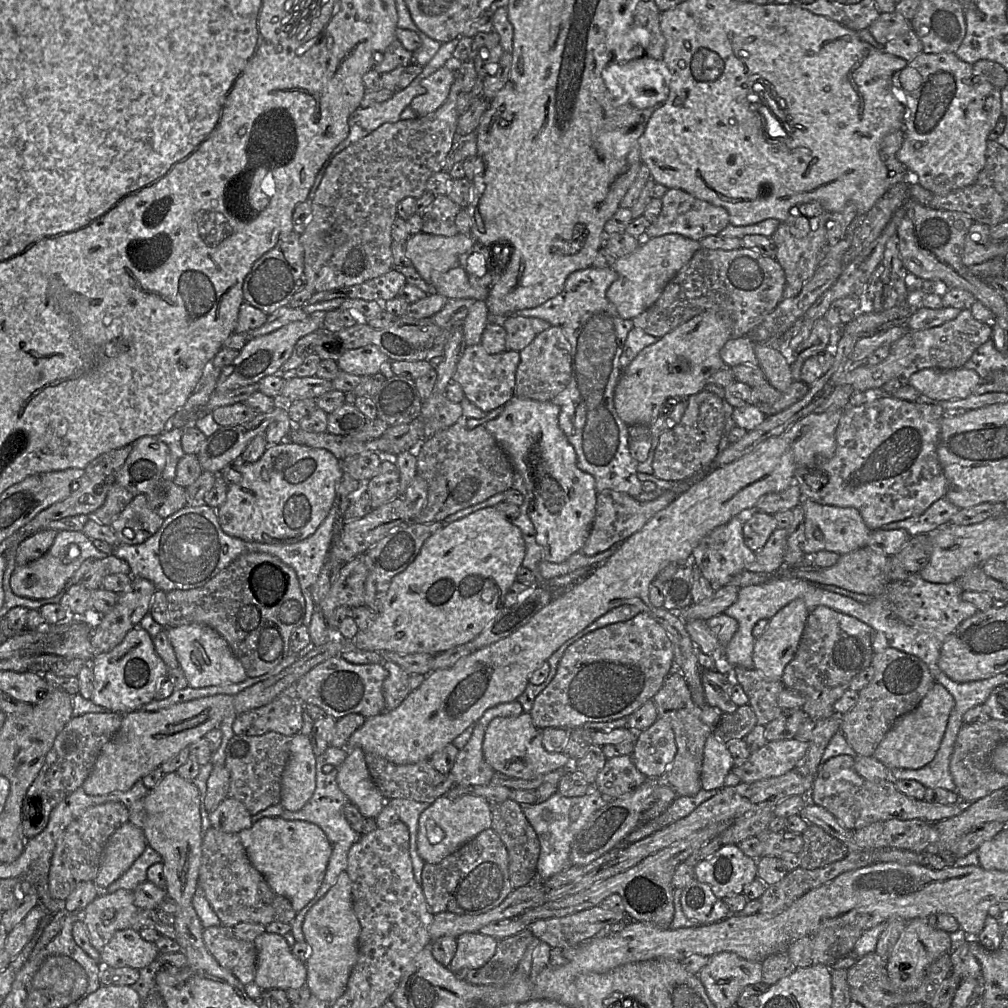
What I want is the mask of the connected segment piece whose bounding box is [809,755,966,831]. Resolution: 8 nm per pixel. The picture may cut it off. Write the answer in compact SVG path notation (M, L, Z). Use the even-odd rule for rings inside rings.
M839 755L820 764L815 775L809 800L813 804L825 809L844 827L857 830L874 822L887 820L920 819L929 823L959 815L966 807L963 802L942 805L917 800L901 793L892 779L871 782L860 776L854 769L855 759L849 755Z

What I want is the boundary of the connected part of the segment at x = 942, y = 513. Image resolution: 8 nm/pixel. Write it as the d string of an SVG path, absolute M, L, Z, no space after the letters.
M943 497L934 502L921 515L892 522L884 525L881 529L904 529L911 537L914 537L919 534L930 533L939 527L949 524L951 517L958 511L958 507L952 504L946 497Z

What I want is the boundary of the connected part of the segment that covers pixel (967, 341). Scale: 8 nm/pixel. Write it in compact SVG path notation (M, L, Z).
M970 308L961 309L960 314L953 320L941 326L924 330L908 331L898 341L890 345L888 357L881 363L870 366L866 363L849 366L846 371L836 373L830 387L851 385L856 393L876 393L882 386L893 378L909 379L913 374L923 369L958 369L964 367L973 353L982 344L991 339L992 326L990 323L974 319Z

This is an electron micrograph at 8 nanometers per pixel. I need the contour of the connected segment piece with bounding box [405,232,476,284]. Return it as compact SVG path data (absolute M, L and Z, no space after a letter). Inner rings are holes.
M419 232L406 240L405 249L413 267L430 284L433 273L444 273L459 265L459 257L475 243L471 234L444 237Z

